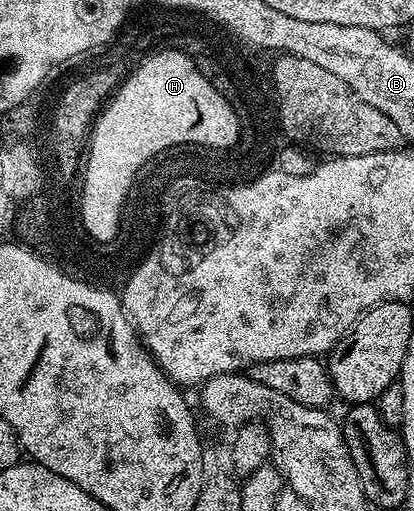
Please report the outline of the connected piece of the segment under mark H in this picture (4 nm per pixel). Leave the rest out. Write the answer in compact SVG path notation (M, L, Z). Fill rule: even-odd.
M167 54L156 58L145 70L137 73L134 81L127 86L120 86L108 98L91 130L83 176L79 181L79 208L83 227L97 241L108 242L115 238L115 223L121 205L123 183L131 176L131 170L137 169L137 164L145 161L149 152L153 152L154 147L171 144L169 137L209 137L211 143L225 143L225 137L229 137L231 133L233 121L231 115L225 113L225 104L217 98L215 90L209 89L206 81L201 81L200 75L193 73L193 65L188 65L185 56Z

